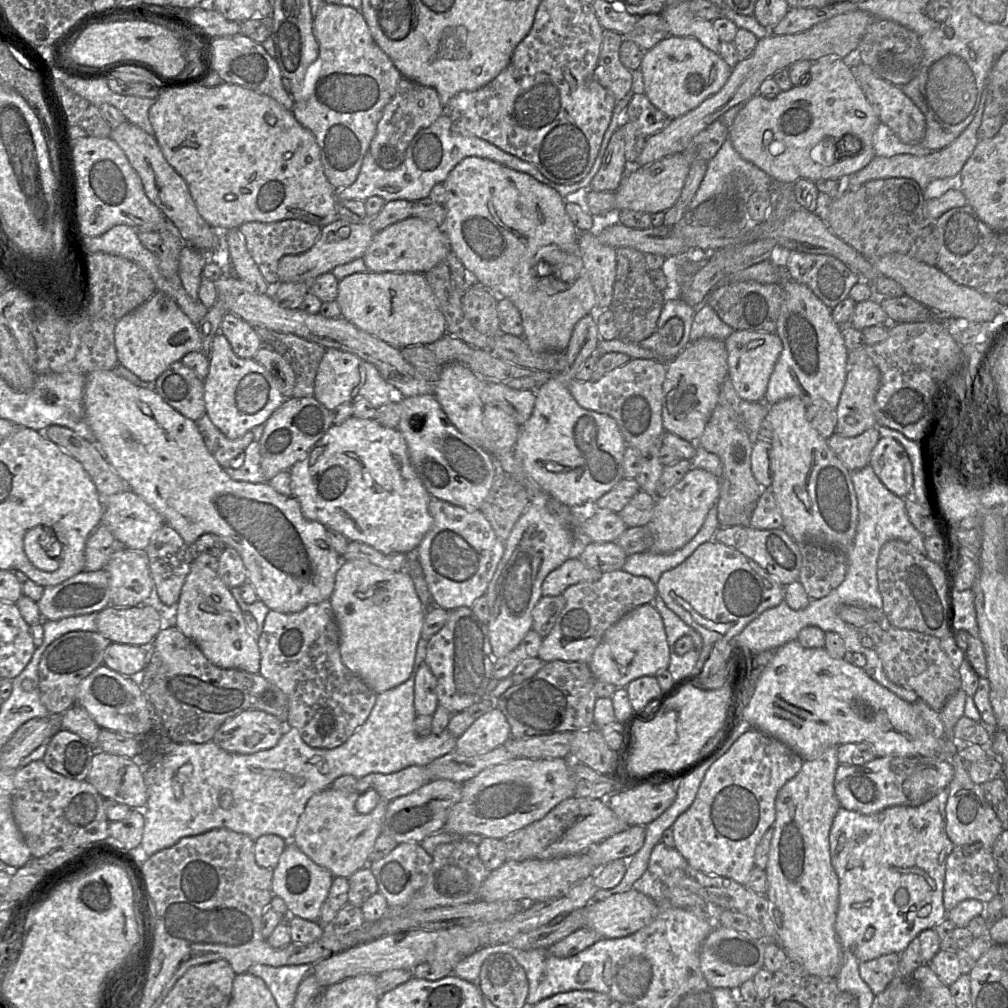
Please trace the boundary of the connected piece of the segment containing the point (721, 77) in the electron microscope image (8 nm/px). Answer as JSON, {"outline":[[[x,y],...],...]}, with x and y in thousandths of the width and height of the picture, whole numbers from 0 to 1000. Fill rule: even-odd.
{"outline":[[[665,35],[639,53],[634,70],[644,100],[664,118],[669,118],[711,92],[721,81],[726,67],[691,39]]]}

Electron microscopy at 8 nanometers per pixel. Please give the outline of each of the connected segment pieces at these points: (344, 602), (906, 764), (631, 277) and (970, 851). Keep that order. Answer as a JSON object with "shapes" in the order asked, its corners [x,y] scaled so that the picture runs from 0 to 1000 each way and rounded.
{"shapes":[[[[361,556],[340,557],[333,568],[326,597],[336,623],[338,655],[348,668],[355,671],[372,688],[392,683],[406,674],[424,605],[405,568],[386,566]]],[[[878,750],[854,760],[833,757],[827,782],[835,802],[864,809],[885,800],[913,800],[940,782],[945,770],[944,758],[935,751]]],[[[624,245],[611,247],[611,275],[605,302],[613,336],[634,340],[650,327],[661,293],[648,281],[644,273],[640,252]]],[[[965,837],[956,840],[947,840],[940,849],[938,856],[938,870],[936,895],[940,906],[952,895],[967,892],[976,897],[992,888],[994,882],[994,868],[987,854],[984,842],[974,837]]]]}

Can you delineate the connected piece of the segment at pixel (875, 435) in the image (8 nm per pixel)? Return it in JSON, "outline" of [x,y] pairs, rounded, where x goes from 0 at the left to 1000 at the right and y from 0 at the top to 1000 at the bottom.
{"outline":[[[866,424],[848,434],[827,429],[820,438],[840,465],[848,467],[862,460],[864,448],[873,435],[870,425]]]}

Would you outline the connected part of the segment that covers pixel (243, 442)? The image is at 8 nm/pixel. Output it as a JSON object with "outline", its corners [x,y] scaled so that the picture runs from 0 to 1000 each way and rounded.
{"outline":[[[204,410],[193,419],[205,445],[216,460],[221,465],[226,463],[235,465],[238,458],[232,455],[238,452],[252,437],[251,428],[246,428],[239,435],[229,437],[213,424]]]}

